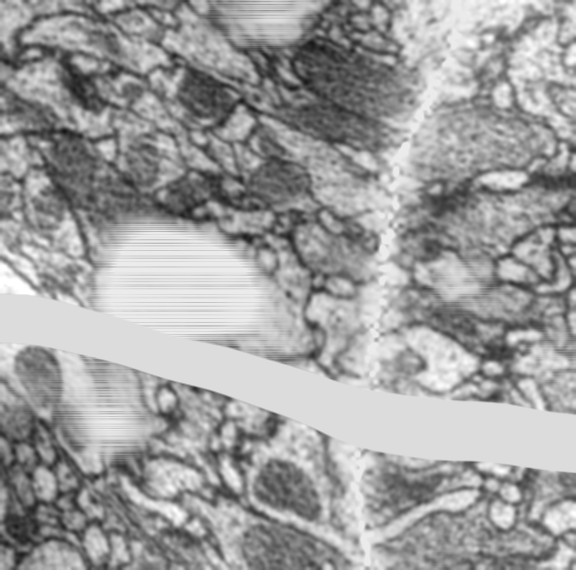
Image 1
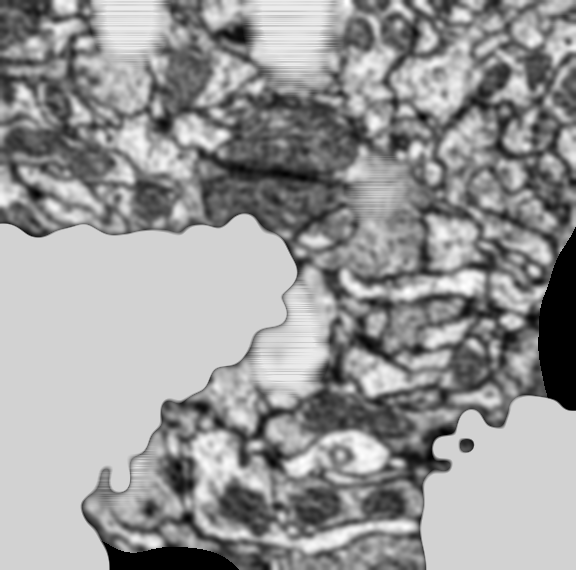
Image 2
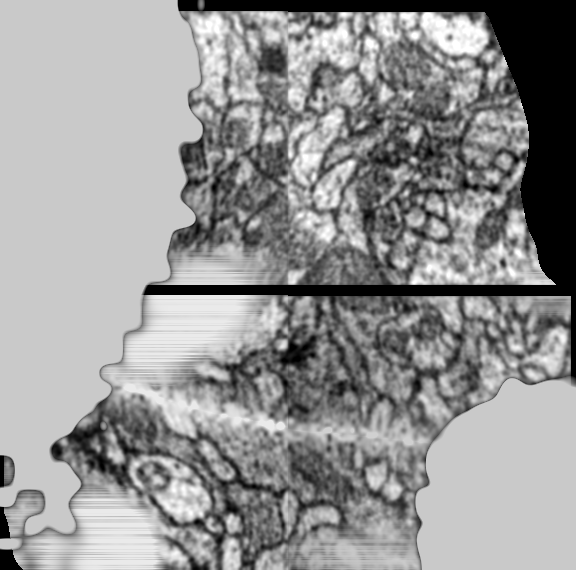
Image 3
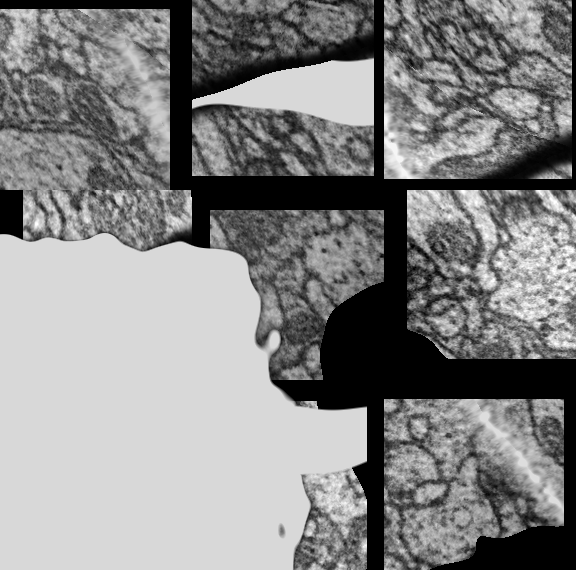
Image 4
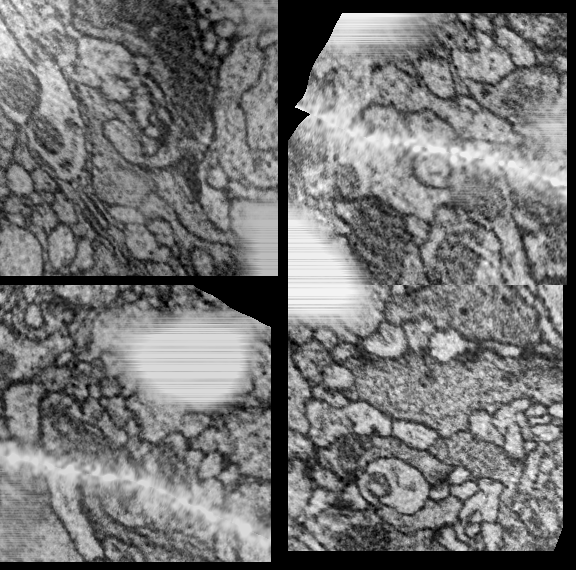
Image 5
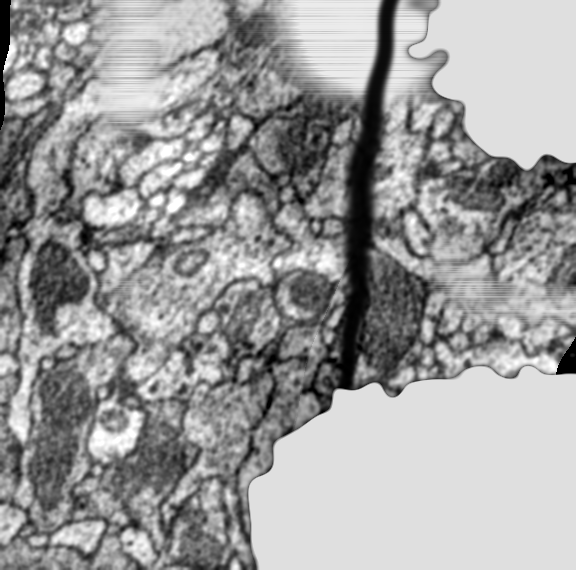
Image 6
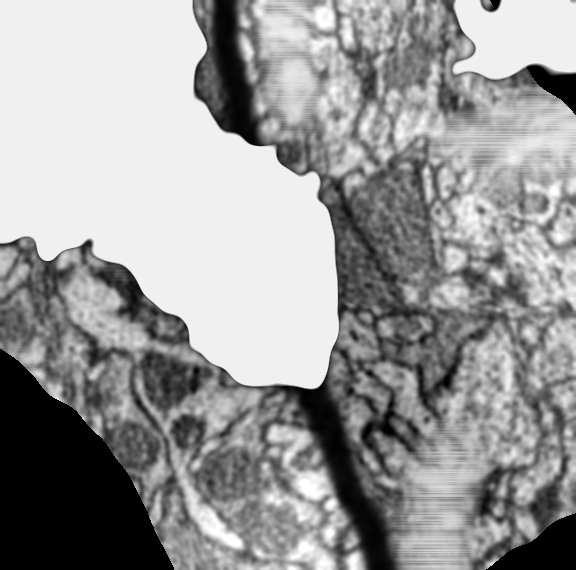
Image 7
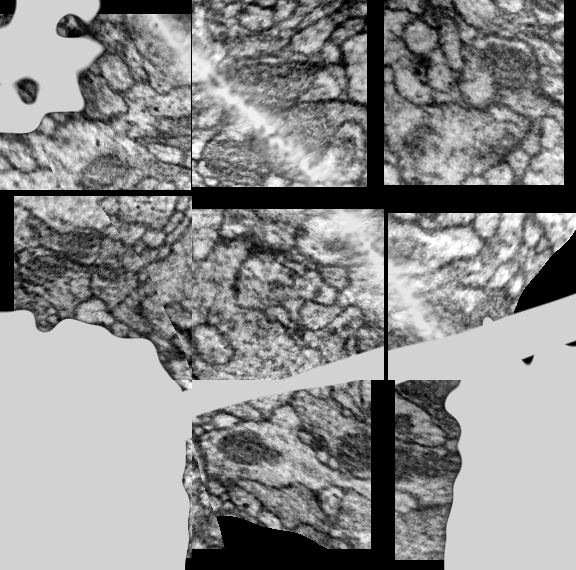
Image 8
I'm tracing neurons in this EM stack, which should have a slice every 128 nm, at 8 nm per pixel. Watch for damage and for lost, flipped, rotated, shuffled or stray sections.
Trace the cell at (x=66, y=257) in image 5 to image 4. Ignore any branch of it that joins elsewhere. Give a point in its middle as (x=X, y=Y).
(x=449, y=320)

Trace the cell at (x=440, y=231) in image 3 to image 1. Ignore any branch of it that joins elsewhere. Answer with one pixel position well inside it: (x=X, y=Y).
(x=380, y=16)

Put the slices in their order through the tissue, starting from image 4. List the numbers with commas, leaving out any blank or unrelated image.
4, 8, 6, 7, 2, 1, 5, 3

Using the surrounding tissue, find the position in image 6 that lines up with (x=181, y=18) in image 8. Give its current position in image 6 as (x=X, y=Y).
(x=489, y=231)

